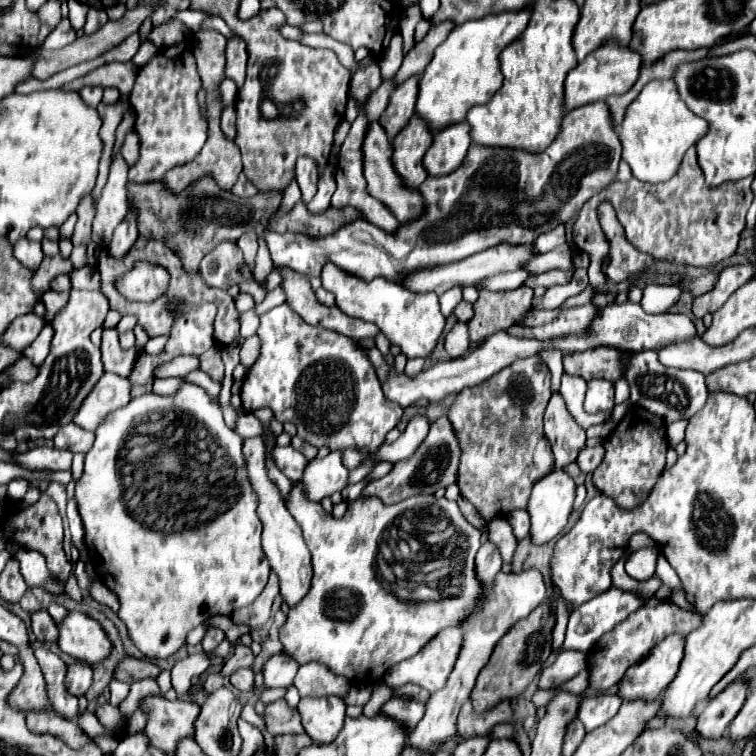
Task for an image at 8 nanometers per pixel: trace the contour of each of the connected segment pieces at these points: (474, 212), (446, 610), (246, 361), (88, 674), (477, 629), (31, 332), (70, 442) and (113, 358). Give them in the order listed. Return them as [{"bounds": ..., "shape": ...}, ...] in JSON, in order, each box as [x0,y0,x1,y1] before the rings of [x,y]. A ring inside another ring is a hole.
[{"bounds":[266,101,622,283],"shape":[[[596,101],[568,111],[562,119],[560,133],[540,153],[512,151],[508,147],[476,147],[476,143],[472,143],[464,163],[454,173],[444,177],[428,177],[418,187],[420,195],[424,197],[424,215],[420,215],[420,219],[412,219],[412,223],[398,225],[398,229],[392,233],[368,221],[352,221],[348,223],[348,227],[344,225],[340,231],[328,237],[320,237],[320,241],[304,235],[280,235],[276,231],[270,231],[266,235],[266,243],[276,265],[290,267],[308,277],[320,275],[322,267],[332,261],[344,271],[354,273],[366,281],[384,275],[390,281],[402,283],[404,277],[412,271],[456,263],[502,241],[532,243],[540,233],[546,233],[572,219],[580,211],[580,207],[592,195],[596,195],[596,191],[602,191],[604,187],[608,187],[608,183],[616,181],[620,161],[622,147],[618,131],[614,127],[612,111],[604,101]]]},{"bounds":[278,481,482,679],"shape":[[[296,481],[288,493],[286,507],[304,533],[314,565],[308,595],[300,599],[296,607],[288,609],[288,617],[278,635],[284,653],[292,655],[300,665],[318,661],[332,673],[348,679],[378,679],[382,671],[388,671],[398,661],[418,653],[440,629],[464,619],[466,611],[482,593],[474,571],[474,555],[480,549],[480,531],[460,515],[456,501],[448,501],[446,497],[438,499],[436,495],[414,495],[396,505],[386,505],[382,499],[360,495],[356,501],[348,503],[344,517],[336,519],[326,513],[320,503],[310,501],[304,495],[302,481]],[[428,503],[436,503],[456,527],[456,535],[448,541],[448,557],[456,557],[456,595],[442,597],[440,601],[400,601],[396,595],[384,591],[376,579],[376,547],[380,545],[384,527],[388,527],[396,515],[404,515],[404,511],[412,507],[428,507]]]},{"bounds":[240,335,260,367],"shape":[[[256,335],[250,337],[250,339],[246,339],[246,341],[242,343],[242,347],[240,347],[240,363],[242,363],[244,367],[248,367],[248,365],[252,365],[252,363],[256,361],[258,347],[260,347],[260,341],[258,341]]]},{"bounds":[66,665,94,697],"shape":[[[68,665],[68,675],[66,675],[68,691],[74,693],[76,697],[82,697],[92,685],[92,675],[94,673],[90,665]]]},{"bounds":[410,569,546,751],"shape":[[[528,569],[522,573],[504,573],[500,571],[496,575],[494,581],[494,589],[488,597],[488,603],[484,605],[482,613],[476,613],[472,619],[468,619],[466,623],[466,635],[464,635],[464,643],[462,643],[462,651],[458,655],[456,667],[448,677],[448,683],[444,687],[444,691],[440,691],[440,695],[432,695],[426,703],[426,713],[420,719],[420,723],[410,731],[410,745],[414,745],[416,749],[426,749],[426,751],[434,751],[442,741],[446,741],[448,737],[452,737],[456,733],[456,715],[462,707],[462,703],[468,699],[476,675],[480,673],[480,669],[486,665],[492,649],[496,647],[496,643],[500,641],[500,637],[520,619],[524,619],[536,605],[540,605],[546,599],[546,587],[542,581],[542,575],[538,569]]]},{"bounds":[2,313,44,351],"shape":[[[28,313],[28,315],[20,315],[14,319],[14,323],[8,327],[8,331],[2,335],[2,345],[12,347],[16,351],[24,351],[24,347],[28,347],[40,333],[40,329],[44,327],[44,319]]]},{"bounds":[54,423,94,453],"shape":[[[68,423],[60,429],[60,433],[56,433],[54,443],[58,449],[70,449],[72,453],[76,453],[76,451],[88,453],[94,443],[94,433],[76,427],[76,423]]]},{"bounds":[102,329,138,377],"shape":[[[104,329],[102,333],[102,363],[104,369],[110,373],[116,373],[120,377],[128,377],[132,371],[132,365],[136,361],[138,347],[122,349],[118,343],[118,331],[116,329]]]}]

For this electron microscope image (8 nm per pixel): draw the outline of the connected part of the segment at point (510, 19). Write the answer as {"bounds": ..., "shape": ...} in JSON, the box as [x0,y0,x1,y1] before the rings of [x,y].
{"bounds":[416,9,530,133],"shape":[[[526,9],[472,19],[460,27],[454,27],[448,39],[438,45],[434,59],[420,75],[416,101],[416,115],[428,123],[428,129],[432,133],[446,129],[448,125],[466,121],[466,113],[472,105],[486,103],[492,93],[502,87],[504,77],[500,71],[498,55],[506,47],[506,43],[512,43],[526,29],[528,19],[530,13]]]}

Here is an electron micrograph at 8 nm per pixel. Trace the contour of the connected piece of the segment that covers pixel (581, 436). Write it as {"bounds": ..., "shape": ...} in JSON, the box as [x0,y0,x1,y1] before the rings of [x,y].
{"bounds":[544,393,586,469],"shape":[[[552,393],[546,413],[544,413],[544,433],[550,441],[556,469],[566,467],[576,461],[578,451],[586,443],[586,431],[576,423],[572,413],[568,411],[560,393]]]}

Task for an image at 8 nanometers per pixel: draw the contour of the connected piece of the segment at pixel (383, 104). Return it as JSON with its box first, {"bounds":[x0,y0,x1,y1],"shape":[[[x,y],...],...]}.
{"bounds":[364,79,392,121],"shape":[[[382,79],[382,85],[368,97],[368,103],[364,103],[364,115],[368,115],[368,121],[376,121],[380,119],[380,115],[384,113],[384,109],[388,107],[388,99],[392,93],[392,83],[388,79]]]}

